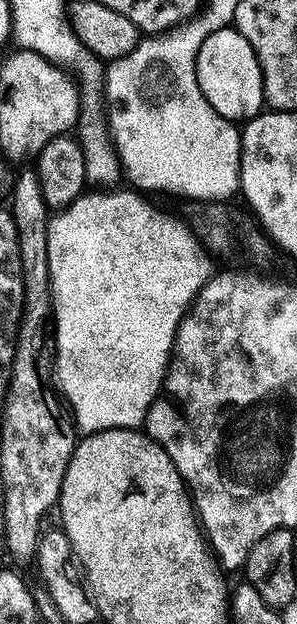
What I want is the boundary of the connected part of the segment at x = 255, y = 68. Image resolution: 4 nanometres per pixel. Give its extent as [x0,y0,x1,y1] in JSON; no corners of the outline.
[195,25,264,121]

